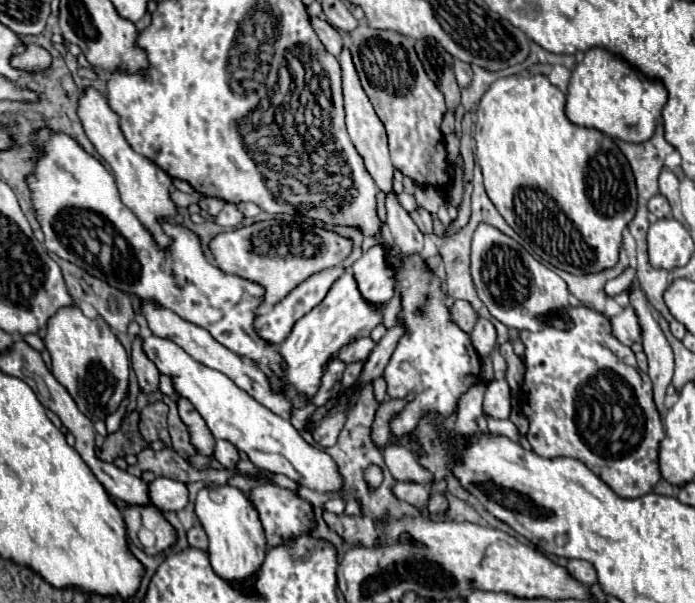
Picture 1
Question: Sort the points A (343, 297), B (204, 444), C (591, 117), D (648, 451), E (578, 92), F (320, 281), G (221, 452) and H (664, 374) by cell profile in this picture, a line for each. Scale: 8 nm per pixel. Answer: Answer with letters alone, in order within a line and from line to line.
A
B
C E
D
F
G
H

